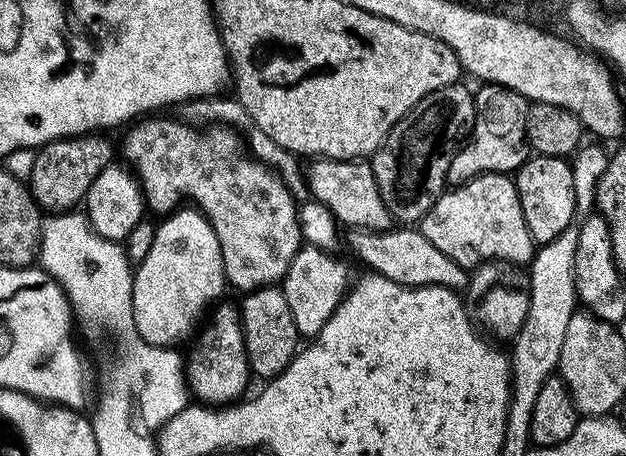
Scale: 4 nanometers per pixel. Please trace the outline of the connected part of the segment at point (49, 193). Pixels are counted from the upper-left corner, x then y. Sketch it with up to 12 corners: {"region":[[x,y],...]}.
{"region":[[107,136],[35,150],[26,184],[41,210],[72,211],[113,164]]}

